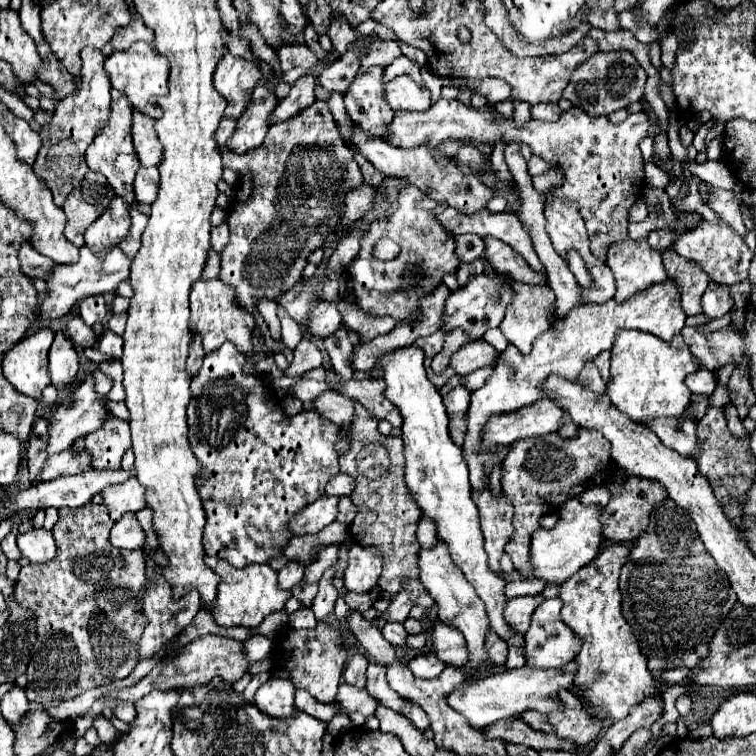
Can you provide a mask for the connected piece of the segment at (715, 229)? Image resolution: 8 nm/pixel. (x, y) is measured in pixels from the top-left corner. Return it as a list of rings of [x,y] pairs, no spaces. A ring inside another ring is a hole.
[[[723,219],[701,221],[701,225],[697,229],[687,231],[683,237],[679,237],[673,243],[673,249],[681,257],[695,261],[701,269],[705,269],[705,273],[711,277],[711,281],[715,281],[719,285],[729,285],[729,287],[747,279],[749,263],[753,259],[753,251],[747,247],[745,239]]]

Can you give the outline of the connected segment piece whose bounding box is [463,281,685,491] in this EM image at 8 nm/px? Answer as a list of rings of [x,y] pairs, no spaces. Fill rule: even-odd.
[[[673,281],[649,287],[645,293],[633,295],[625,303],[615,303],[609,299],[607,303],[587,303],[583,307],[573,309],[569,317],[557,319],[537,341],[533,343],[533,351],[529,355],[521,355],[513,345],[509,345],[495,365],[493,375],[485,381],[483,387],[475,389],[471,393],[471,405],[467,411],[467,433],[463,443],[463,457],[469,465],[469,477],[475,491],[483,491],[487,477],[491,475],[493,467],[499,465],[505,455],[509,453],[511,445],[493,445],[487,451],[477,451],[481,447],[481,435],[487,423],[503,413],[513,413],[521,407],[527,407],[543,397],[547,393],[543,391],[543,383],[549,375],[559,375],[567,381],[577,381],[577,375],[587,359],[597,357],[601,351],[611,349],[615,343],[615,335],[621,329],[639,329],[647,331],[663,341],[671,341],[673,335],[677,335],[685,327],[685,313],[681,309],[681,299],[677,285]]]

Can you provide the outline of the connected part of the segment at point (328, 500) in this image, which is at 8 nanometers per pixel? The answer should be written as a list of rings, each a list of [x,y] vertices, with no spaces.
[[[323,495],[319,497],[313,505],[307,505],[297,513],[293,519],[293,533],[295,535],[307,535],[307,533],[317,533],[329,523],[333,523],[339,515],[339,497],[329,497]]]

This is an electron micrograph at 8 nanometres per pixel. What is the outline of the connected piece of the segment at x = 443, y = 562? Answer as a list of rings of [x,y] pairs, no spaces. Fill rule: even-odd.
[[[437,539],[435,545],[431,549],[419,549],[417,553],[419,557],[419,569],[421,569],[421,583],[425,585],[425,589],[433,595],[433,599],[437,601],[439,607],[439,619],[445,625],[455,627],[457,631],[461,631],[465,635],[467,641],[467,649],[469,649],[469,665],[467,665],[467,677],[473,677],[479,671],[487,669],[485,663],[485,635],[489,631],[489,619],[485,615],[485,605],[483,601],[477,597],[475,589],[469,585],[469,581],[465,579],[463,571],[453,563],[453,559],[449,557],[447,545],[445,541]]]

